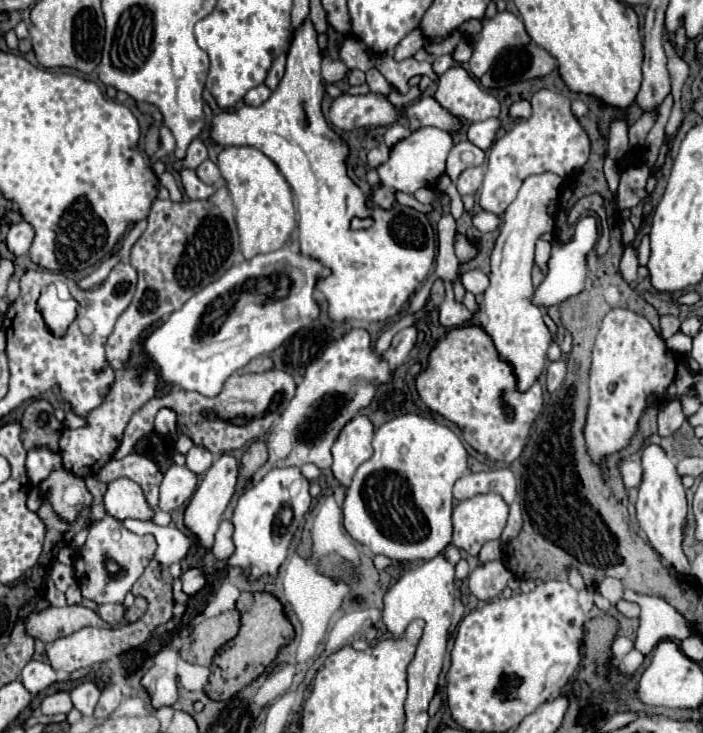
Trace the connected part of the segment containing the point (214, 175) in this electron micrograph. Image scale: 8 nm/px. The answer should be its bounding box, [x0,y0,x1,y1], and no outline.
[195,160,221,186]

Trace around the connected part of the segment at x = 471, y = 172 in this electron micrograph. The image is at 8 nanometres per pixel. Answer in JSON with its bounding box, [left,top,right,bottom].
[455,166,483,196]

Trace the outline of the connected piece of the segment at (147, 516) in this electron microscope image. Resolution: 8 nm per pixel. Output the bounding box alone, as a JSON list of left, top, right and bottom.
[105,478,153,520]

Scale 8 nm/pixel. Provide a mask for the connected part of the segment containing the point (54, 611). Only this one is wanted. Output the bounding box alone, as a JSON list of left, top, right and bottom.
[27,606,101,644]

